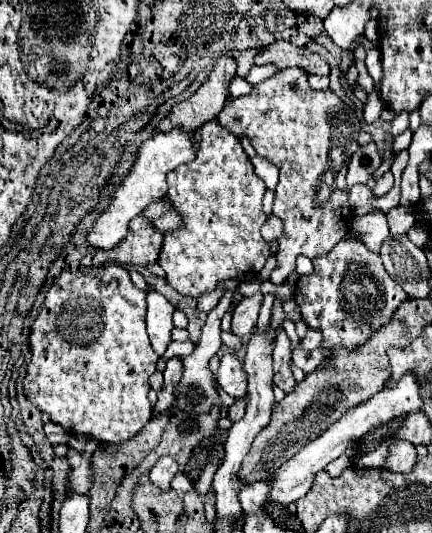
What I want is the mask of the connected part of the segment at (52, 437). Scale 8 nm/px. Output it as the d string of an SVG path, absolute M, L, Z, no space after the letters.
M46 423L46 425L44 425L44 433L46 433L46 437L48 437L48 441L50 441L52 445L68 443L68 439L70 439L70 435L68 435L62 427L58 427L56 423Z

